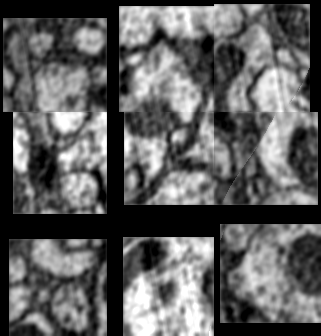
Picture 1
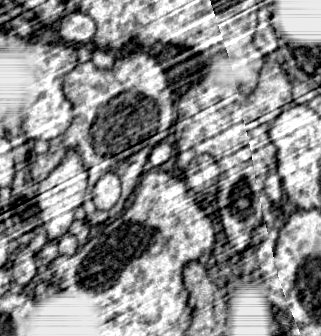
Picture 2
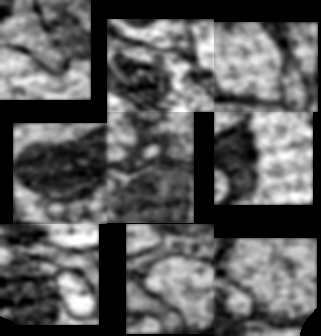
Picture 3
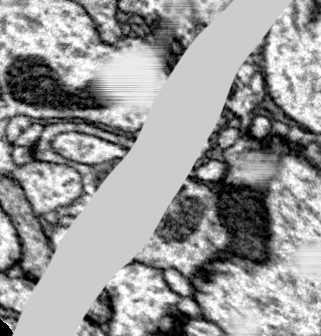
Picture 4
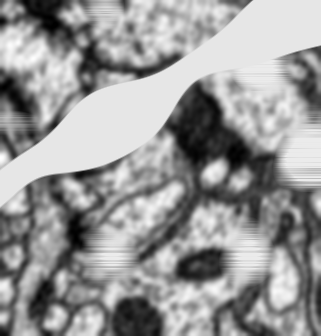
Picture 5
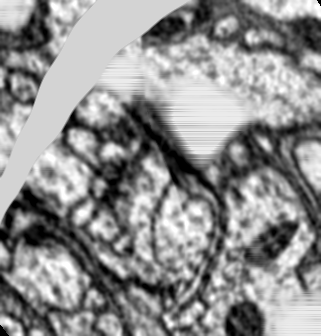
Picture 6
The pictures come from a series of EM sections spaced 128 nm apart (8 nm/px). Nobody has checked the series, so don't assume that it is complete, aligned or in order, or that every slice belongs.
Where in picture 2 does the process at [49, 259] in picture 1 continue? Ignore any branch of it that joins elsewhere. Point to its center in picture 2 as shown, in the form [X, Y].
[67, 246]

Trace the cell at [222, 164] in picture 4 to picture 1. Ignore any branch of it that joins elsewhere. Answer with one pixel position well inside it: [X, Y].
[179, 137]

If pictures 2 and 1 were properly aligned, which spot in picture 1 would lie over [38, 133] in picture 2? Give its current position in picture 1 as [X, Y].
[64, 121]

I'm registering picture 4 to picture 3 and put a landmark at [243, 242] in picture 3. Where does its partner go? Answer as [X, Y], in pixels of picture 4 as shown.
[236, 276]

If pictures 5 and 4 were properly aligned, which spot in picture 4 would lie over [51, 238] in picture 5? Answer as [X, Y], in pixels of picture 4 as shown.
[3, 171]

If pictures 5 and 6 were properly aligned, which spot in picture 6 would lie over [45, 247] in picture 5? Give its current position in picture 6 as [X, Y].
[130, 303]

